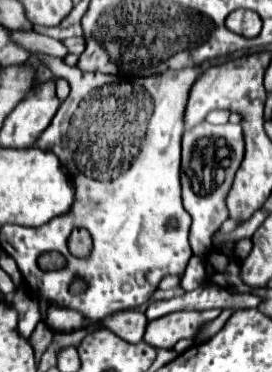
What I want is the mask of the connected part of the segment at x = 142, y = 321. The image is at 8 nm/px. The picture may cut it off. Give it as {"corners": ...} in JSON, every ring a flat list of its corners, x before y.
{"corners":[[116,311,114,315,108,315,102,325,108,327,112,333,122,337,128,343,140,343,142,335,146,331,146,315,142,311]]}

